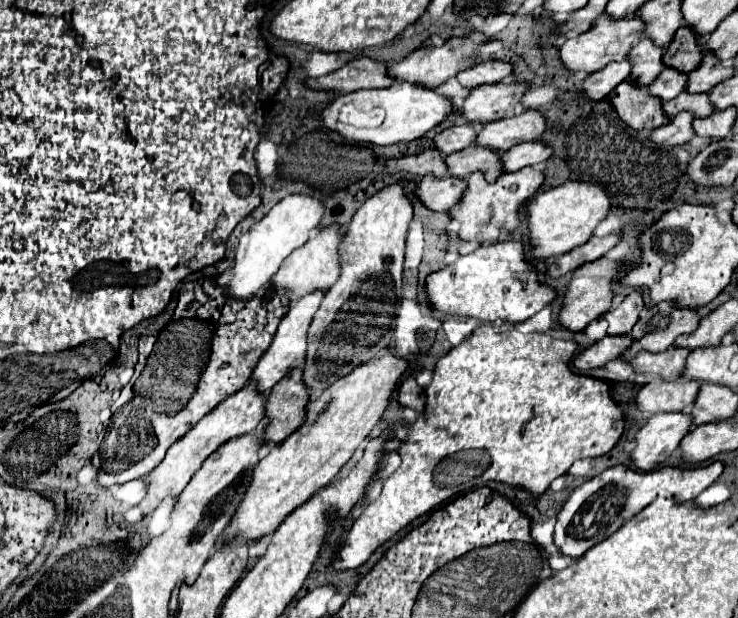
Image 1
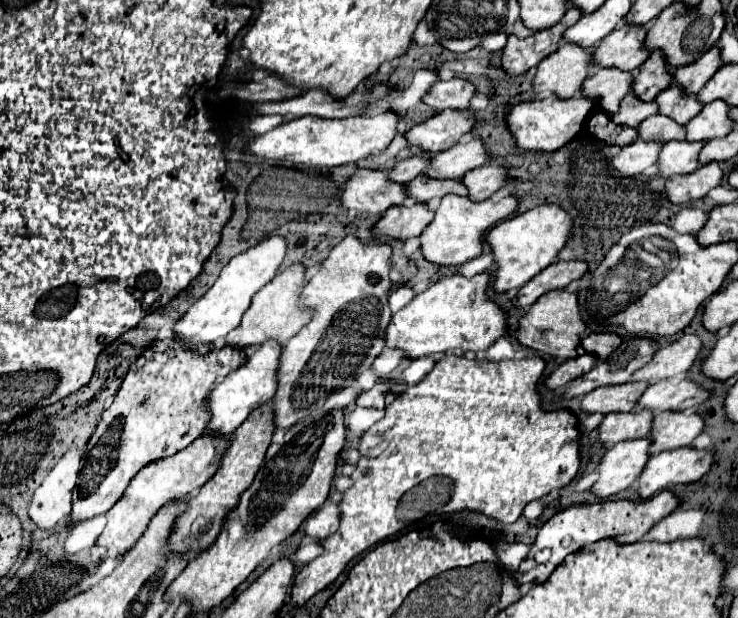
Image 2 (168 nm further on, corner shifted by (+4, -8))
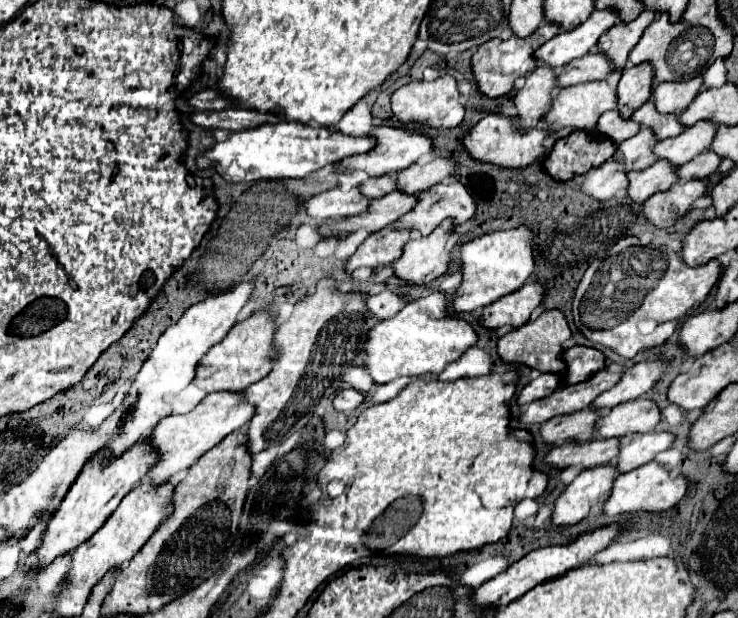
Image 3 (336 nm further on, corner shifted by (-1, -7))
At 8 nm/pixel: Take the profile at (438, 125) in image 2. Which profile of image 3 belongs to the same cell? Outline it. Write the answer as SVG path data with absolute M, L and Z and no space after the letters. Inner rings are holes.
M380 126L380 128L372 130L370 136L374 136L378 140L376 148L372 148L366 154L344 158L340 164L350 166L352 170L366 170L370 176L382 176L382 174L390 174L390 172L398 172L402 168L408 168L410 164L414 164L416 160L420 160L424 154L432 152L432 144L434 144L434 140L426 132L422 132L422 130L410 130L410 128Z

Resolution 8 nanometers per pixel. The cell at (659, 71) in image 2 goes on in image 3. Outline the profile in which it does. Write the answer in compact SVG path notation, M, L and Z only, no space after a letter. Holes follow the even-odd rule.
M650 64L624 68L618 82L618 110L622 118L630 118L644 102L650 100L654 70Z

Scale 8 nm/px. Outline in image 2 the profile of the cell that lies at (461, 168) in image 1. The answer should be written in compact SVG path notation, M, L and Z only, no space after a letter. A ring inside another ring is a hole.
M419 175L405 185L405 193L417 203L429 203L431 199L441 199L447 193L465 195L465 185L459 181L431 181L429 177Z

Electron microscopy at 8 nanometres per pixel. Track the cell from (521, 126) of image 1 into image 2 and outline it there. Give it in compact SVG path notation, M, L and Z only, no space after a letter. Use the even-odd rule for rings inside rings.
M481 139L461 141L451 149L433 153L429 157L429 167L423 171L423 175L431 179L459 179L467 171L481 167L487 161L489 157L485 157L485 147L481 145Z

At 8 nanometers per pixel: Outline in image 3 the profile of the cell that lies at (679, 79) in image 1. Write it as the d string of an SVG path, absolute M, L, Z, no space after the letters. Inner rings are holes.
M608 110L608 112L604 112L604 116L598 120L596 130L602 132L604 136L608 136L612 142L618 144L618 142L624 142L626 138L634 136L634 134L640 130L640 124L634 124L630 118L624 120L618 110Z

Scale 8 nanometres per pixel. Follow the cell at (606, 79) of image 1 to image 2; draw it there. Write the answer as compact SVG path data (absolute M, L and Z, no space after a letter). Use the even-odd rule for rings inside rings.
M547 97L543 101L533 101L533 103L519 103L515 105L507 117L505 117L505 125L509 129L509 133L513 135L515 139L515 145L521 149L521 151L533 151L533 153L539 153L539 151L557 151L561 149L567 141L571 141L585 117L589 115L589 111L595 107L595 101L593 99L583 99L583 97L571 97L571 99L557 99L557 97Z

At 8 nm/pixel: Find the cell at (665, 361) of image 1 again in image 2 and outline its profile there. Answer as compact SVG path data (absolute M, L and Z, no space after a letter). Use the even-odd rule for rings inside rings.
M613 385L613 389L595 389L593 393L587 393L581 401L583 413L627 413L633 409L633 401L641 397L641 391L645 391L647 385Z

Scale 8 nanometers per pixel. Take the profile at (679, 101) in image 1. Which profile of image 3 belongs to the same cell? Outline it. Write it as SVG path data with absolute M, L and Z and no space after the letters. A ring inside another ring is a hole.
M642 128L636 136L618 144L616 156L626 160L626 170L644 170L658 160L658 156L654 156L656 142L654 132L650 132L650 128Z

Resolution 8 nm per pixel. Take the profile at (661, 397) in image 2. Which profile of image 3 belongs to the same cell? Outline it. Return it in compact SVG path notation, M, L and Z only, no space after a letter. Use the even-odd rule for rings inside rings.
M640 396L636 400L628 400L626 404L618 404L612 408L600 422L598 434L600 438L626 436L632 432L652 432L660 422L660 408L654 400Z

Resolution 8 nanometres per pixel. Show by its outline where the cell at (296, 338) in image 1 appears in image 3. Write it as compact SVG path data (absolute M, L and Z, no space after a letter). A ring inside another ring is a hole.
M244 390L242 392L212 392L208 394L194 410L186 414L170 414L166 420L160 420L152 430L152 444L160 452L158 464L146 474L144 480L150 480L152 484L162 484L168 478L184 472L202 456L202 452L208 452L208 448L214 448L218 440L228 436L230 432L246 426L246 420L254 414L254 408L246 404Z

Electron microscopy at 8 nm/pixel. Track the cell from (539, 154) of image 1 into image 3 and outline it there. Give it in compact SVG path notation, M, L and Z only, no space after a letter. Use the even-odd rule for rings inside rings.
M460 180L436 184L434 188L420 192L418 198L420 202L398 222L398 228L410 228L420 234L430 234L448 216L456 220L456 226L462 226L476 212L474 196L466 192L466 186Z

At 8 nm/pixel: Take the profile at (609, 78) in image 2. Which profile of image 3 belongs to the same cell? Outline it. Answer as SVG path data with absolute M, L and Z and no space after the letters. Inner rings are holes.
M606 80L562 88L546 114L548 130L558 132L566 126L592 130L596 128L598 118L616 106L616 88Z

